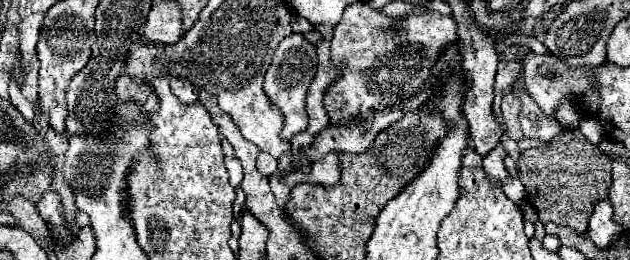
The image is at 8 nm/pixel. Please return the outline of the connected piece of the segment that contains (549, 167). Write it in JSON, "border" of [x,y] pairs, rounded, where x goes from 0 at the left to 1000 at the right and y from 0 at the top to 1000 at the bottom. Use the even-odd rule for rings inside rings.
{"border":[[[898,500],[867,562],[829,585],[819,646],[854,838],[860,854],[905,869],[921,900],[933,885],[943,785],[965,762],[965,715],[971,708],[971,615],[949,562],[943,569],[921,500]]]}

